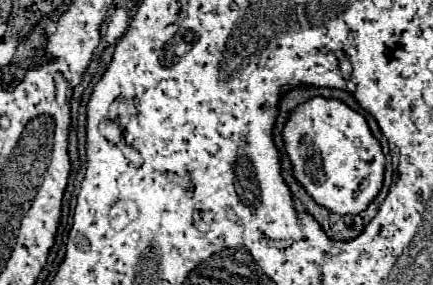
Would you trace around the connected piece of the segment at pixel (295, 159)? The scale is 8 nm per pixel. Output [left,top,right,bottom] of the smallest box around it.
[283,97,385,215]

